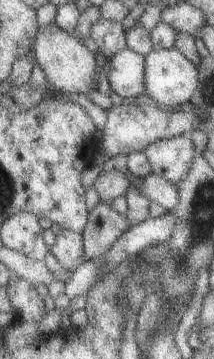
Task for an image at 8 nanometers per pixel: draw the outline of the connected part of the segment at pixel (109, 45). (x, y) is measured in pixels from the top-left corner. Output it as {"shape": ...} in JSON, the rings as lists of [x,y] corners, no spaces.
{"shape":[[[101,18],[92,25],[90,37],[99,47],[102,57],[108,59],[128,47],[127,30],[121,22]]]}

